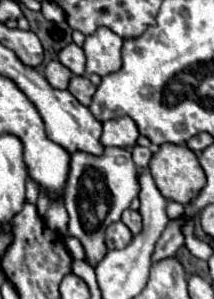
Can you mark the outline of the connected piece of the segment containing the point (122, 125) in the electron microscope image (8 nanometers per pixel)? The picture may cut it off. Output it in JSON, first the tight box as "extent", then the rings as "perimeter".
{"extent":[102,118,138,148],"perimeter":[[[112,118],[102,124],[102,146],[118,146],[118,148],[132,148],[138,138],[138,128],[132,118]]]}

